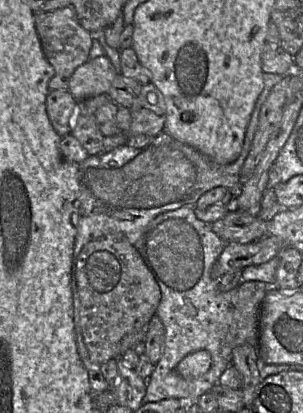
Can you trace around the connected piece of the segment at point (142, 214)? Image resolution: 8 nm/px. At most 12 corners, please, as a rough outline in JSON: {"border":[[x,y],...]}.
{"border":[[263,72],[241,152],[217,164],[164,131],[79,163],[77,257],[122,233],[134,245],[159,214],[241,187]]}

